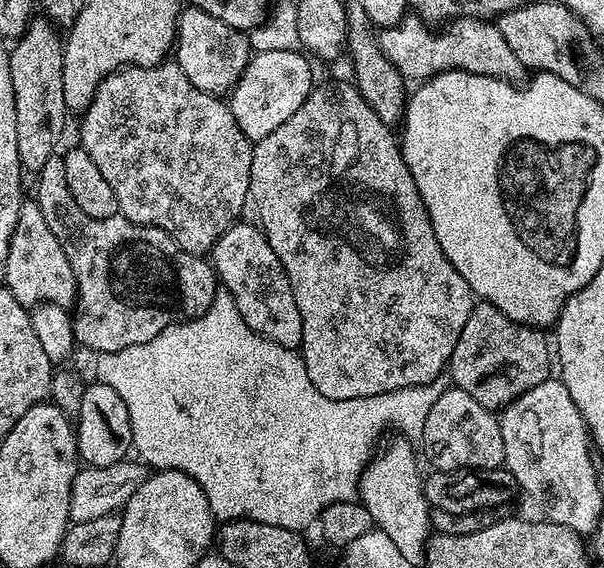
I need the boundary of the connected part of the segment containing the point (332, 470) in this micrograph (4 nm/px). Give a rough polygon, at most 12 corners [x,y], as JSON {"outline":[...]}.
{"outline":[[232,294],[97,357],[151,469],[297,533],[452,387],[324,398]]}

